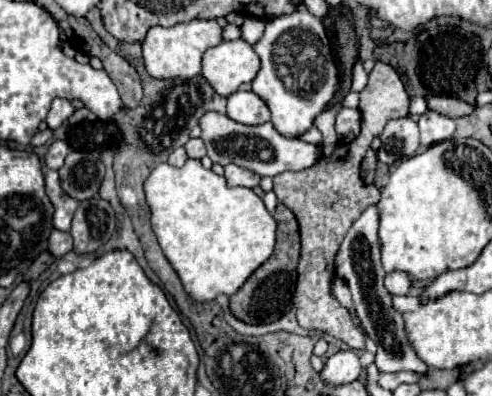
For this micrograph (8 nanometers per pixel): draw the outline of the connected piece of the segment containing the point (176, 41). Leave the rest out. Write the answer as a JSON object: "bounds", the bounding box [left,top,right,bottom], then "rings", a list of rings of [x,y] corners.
{"bounds":[141,19,221,79],"rings":[[[191,19],[187,23],[179,23],[173,27],[151,27],[141,41],[143,49],[143,61],[149,75],[157,79],[191,79],[201,73],[201,55],[209,49],[219,45],[221,39],[221,27],[217,21],[207,19]]]}

